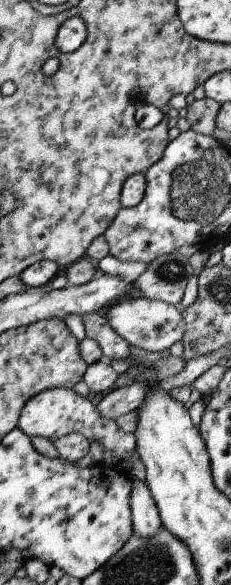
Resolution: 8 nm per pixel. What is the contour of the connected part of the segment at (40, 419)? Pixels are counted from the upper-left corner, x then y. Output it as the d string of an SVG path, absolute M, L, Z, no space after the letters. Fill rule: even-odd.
M47 389L26 400L20 410L16 427L29 438L41 437L51 442L67 433L79 433L89 442L93 440L101 444L102 450L109 451L117 461L117 466L121 465L122 460L127 462L129 467L127 466L126 470L137 480L144 482L144 464L136 453L134 434L124 433L114 421L99 417L93 404L85 397L75 394L73 389Z

